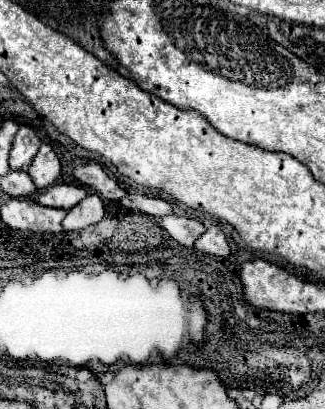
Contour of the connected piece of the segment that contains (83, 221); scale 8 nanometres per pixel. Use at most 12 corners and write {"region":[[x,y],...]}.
{"region":[[97,194],[75,204],[65,230],[81,230],[101,222],[105,210]]}

